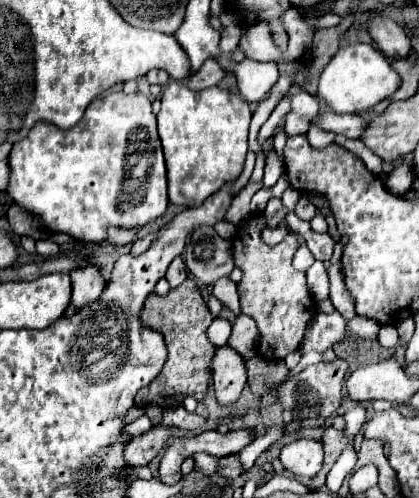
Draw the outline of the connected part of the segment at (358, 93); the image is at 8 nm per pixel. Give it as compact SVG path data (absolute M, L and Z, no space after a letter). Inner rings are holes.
M351 44L339 48L339 52L331 58L331 62L323 68L317 84L317 98L321 98L333 112L365 112L373 108L377 102L385 100L399 88L397 72L391 68L387 58L369 44Z

